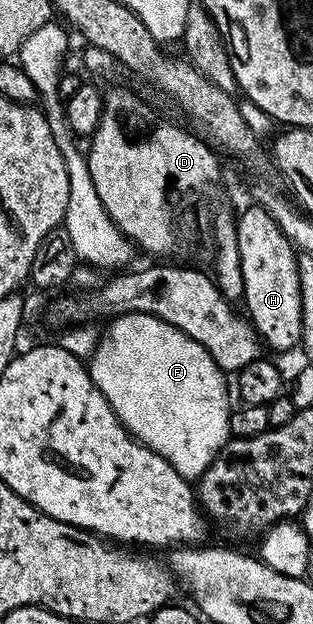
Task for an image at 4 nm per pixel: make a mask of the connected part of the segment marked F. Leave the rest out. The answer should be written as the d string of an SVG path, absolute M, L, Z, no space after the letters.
M127 312L124 316L115 317L109 324L112 325L97 339L96 348L86 364L94 386L98 386L106 402L110 402L114 414L132 439L166 458L166 462L170 462L170 466L174 466L174 470L178 470L185 480L199 481L230 439L230 384L224 381L227 380L225 373L220 371L214 358L210 358L210 354L206 354L206 350L194 342L194 338L182 334L182 330L170 326L170 322L162 318Z

